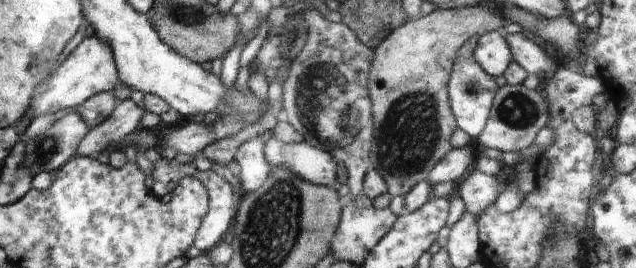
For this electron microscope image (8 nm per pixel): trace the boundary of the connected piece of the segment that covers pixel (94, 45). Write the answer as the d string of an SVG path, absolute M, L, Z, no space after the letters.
M96 36L85 38L60 66L56 67L56 72L38 85L31 103L34 116L52 116L61 109L79 108L96 93L113 90L118 81L118 72L110 48Z

